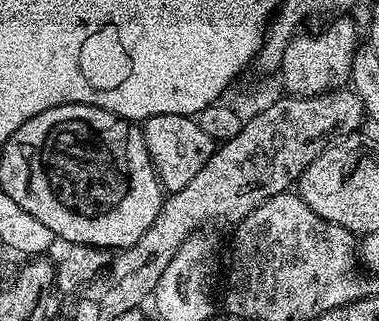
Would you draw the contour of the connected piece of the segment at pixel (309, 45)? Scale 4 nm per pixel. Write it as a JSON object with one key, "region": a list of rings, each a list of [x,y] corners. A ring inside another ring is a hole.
{"region":[[[336,16],[327,23],[321,34],[301,32],[290,40],[280,61],[278,77],[284,81],[289,95],[316,98],[331,90],[339,90],[351,79],[352,61],[358,45],[356,26],[348,16]]]}

